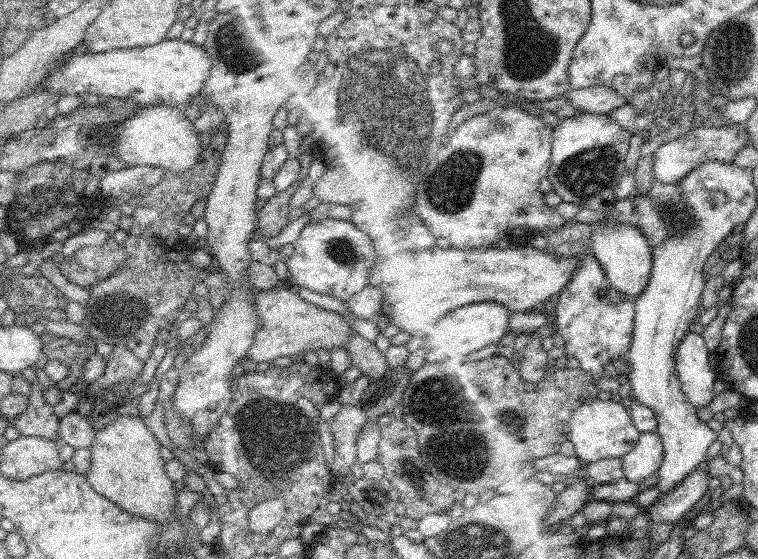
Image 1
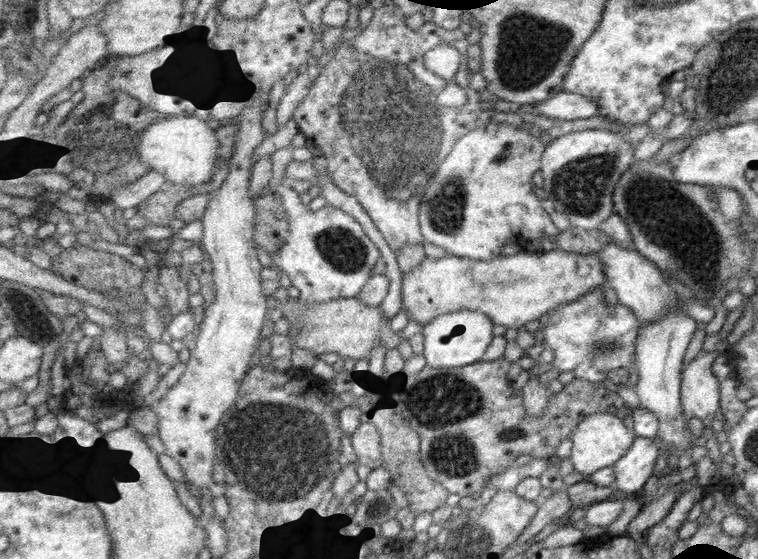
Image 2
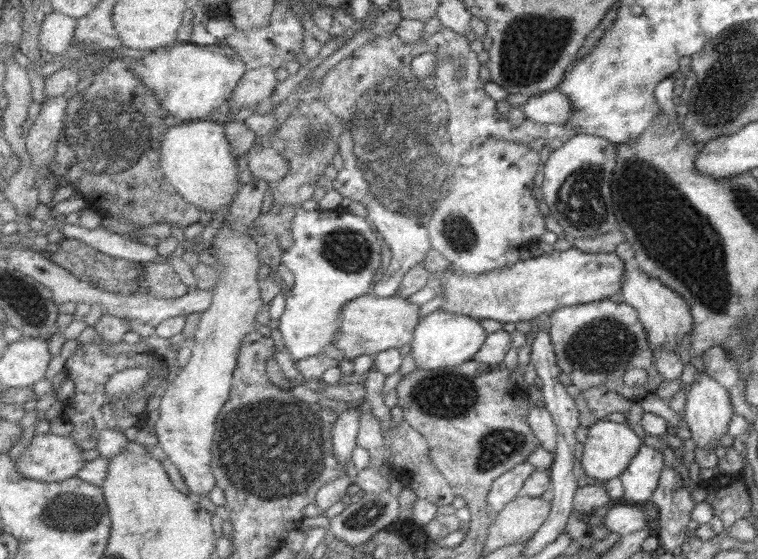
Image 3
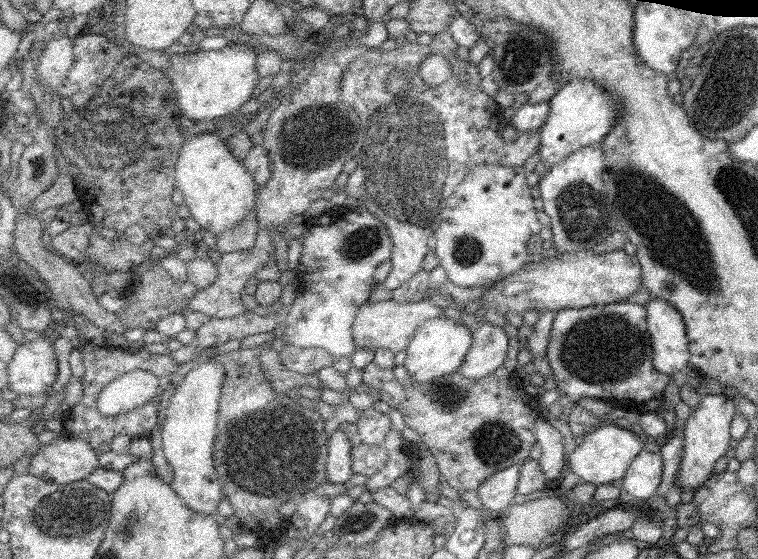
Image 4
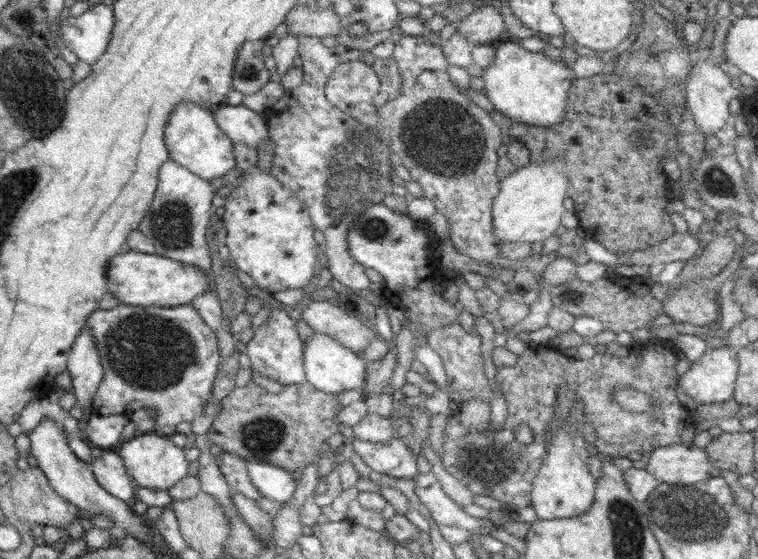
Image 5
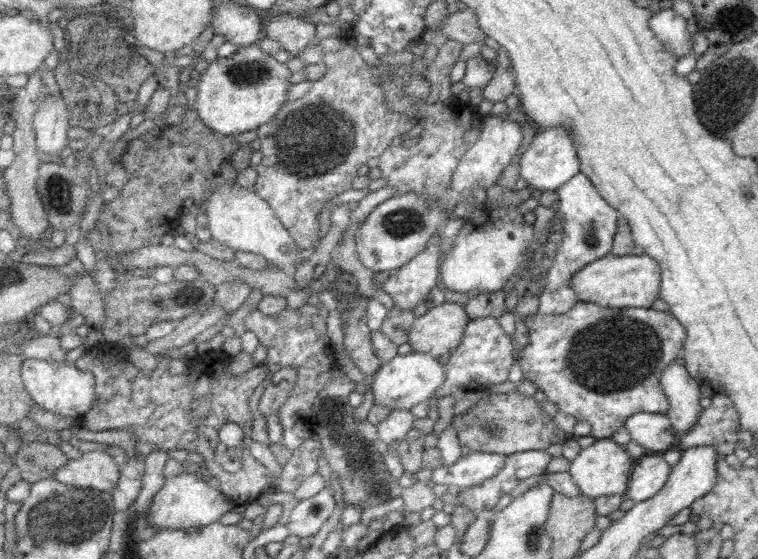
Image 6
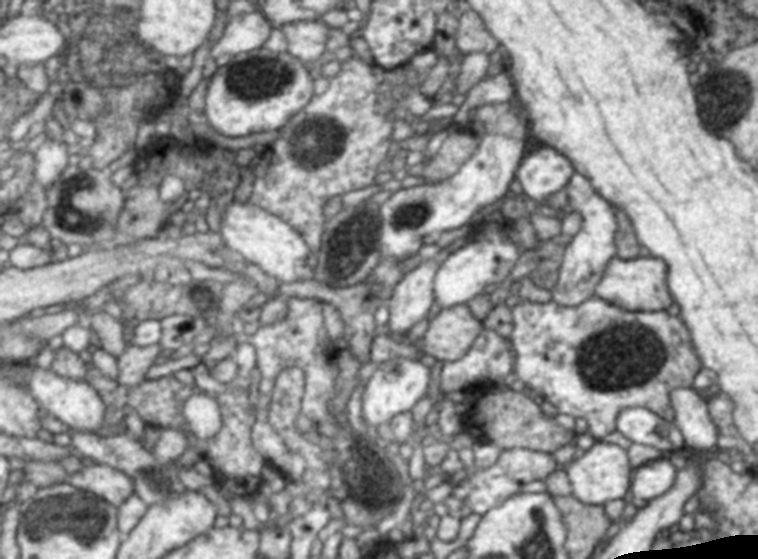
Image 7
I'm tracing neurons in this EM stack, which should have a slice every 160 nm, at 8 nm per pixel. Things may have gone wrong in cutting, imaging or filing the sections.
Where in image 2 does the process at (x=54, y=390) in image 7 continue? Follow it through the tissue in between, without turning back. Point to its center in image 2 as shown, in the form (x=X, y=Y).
(x=19, y=360)

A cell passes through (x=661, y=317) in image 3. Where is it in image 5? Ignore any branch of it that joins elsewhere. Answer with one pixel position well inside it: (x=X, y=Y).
(x=87, y=373)

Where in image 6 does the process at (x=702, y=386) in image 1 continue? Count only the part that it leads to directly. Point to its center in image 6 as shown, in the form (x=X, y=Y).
(x=693, y=477)

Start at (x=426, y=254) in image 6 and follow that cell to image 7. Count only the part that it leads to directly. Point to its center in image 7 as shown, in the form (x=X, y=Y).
(x=413, y=296)

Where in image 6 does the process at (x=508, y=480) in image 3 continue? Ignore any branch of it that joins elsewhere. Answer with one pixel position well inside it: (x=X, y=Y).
(x=473, y=468)

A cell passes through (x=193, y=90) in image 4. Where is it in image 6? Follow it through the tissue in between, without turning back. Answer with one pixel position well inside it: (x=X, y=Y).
(x=236, y=96)

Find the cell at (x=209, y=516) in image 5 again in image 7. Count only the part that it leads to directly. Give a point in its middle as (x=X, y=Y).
(x=586, y=524)

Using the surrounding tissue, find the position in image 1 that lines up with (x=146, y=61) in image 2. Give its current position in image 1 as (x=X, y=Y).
(x=144, y=61)

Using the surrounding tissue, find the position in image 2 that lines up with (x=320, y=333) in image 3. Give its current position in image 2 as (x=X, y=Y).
(x=324, y=337)

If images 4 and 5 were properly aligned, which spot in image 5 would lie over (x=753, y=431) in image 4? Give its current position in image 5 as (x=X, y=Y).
(x=4, y=431)

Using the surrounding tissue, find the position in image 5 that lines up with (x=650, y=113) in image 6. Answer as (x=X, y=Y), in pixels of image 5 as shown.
(x=107, y=113)

